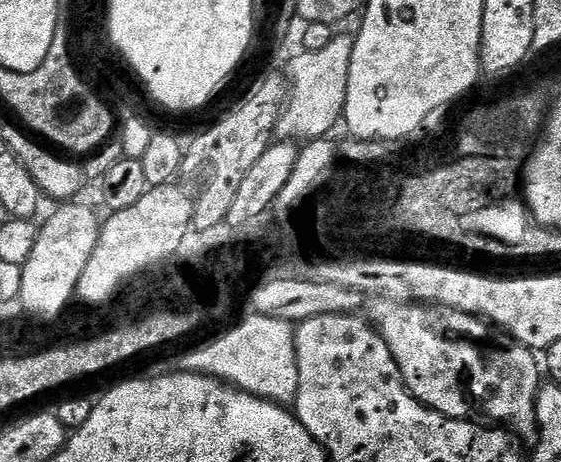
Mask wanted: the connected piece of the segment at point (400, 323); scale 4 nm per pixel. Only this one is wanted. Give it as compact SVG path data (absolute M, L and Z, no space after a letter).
M376 299L370 319L383 335L393 358L403 375L403 385L425 406L445 414L450 420L465 420L478 404L483 404L488 421L506 426L516 437L536 431L535 399L539 396L541 364L535 361L536 353L518 344L501 328L470 316L456 308L441 308L425 304L398 304L392 300Z

